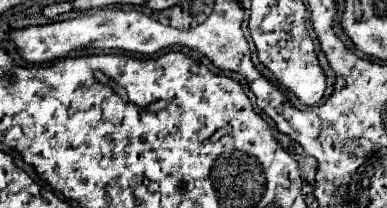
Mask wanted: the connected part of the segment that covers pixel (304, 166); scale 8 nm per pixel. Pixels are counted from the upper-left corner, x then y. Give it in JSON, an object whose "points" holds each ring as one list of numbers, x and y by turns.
{"points":[[305,155,305,157,301,157,301,159,299,159,299,167,301,167,301,177,303,177,303,181,309,181,309,183,313,185,313,183,315,183,317,161,315,161,313,157]]}

